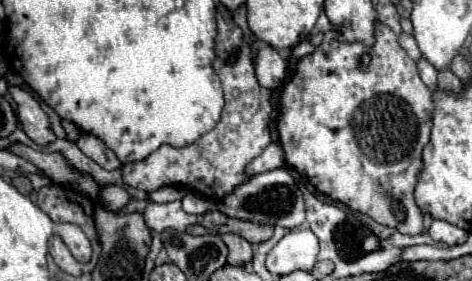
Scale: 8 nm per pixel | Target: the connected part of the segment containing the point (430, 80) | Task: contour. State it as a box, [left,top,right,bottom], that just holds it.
[416,56,438,88]

